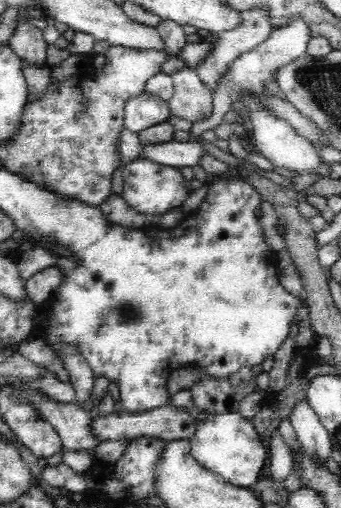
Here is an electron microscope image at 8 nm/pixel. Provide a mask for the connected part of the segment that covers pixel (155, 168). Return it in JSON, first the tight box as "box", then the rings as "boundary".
{"box":[120,157,192,217],"boundary":[[[144,157],[136,158],[124,166],[123,179],[124,185],[120,195],[124,201],[138,213],[151,217],[160,216],[173,207],[182,206],[192,191],[180,168],[160,165]]]}

